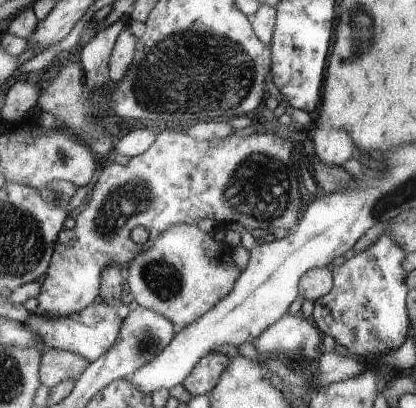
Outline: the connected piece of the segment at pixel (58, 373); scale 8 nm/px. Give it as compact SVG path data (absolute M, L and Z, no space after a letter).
M50 349L45 351L42 357L42 383L52 388L72 378L77 381L91 364L77 352Z

